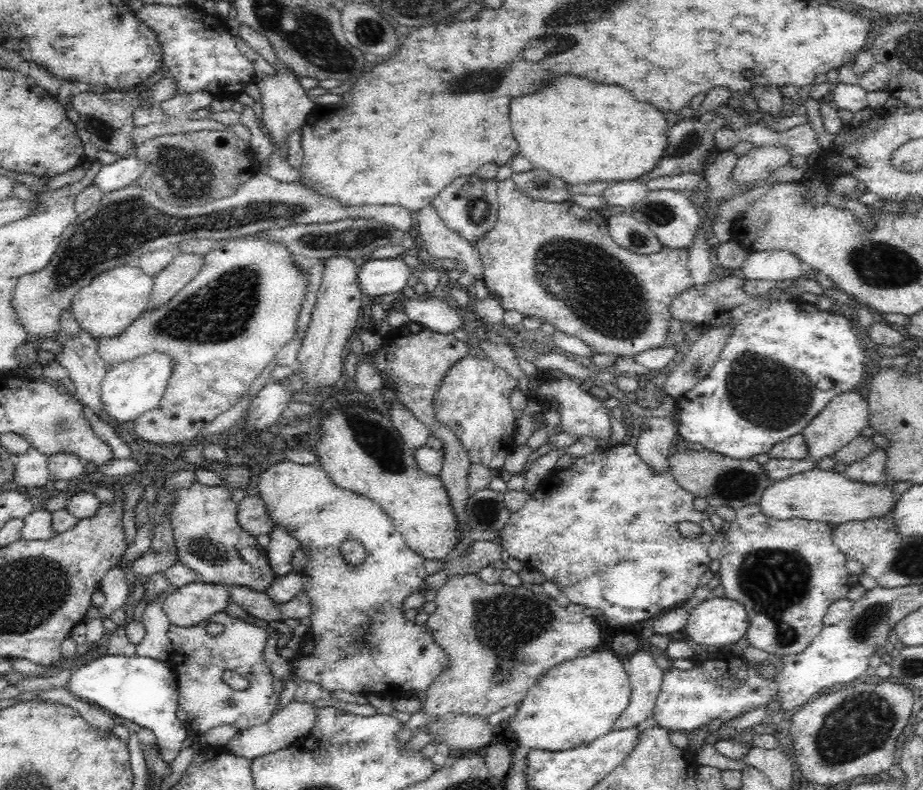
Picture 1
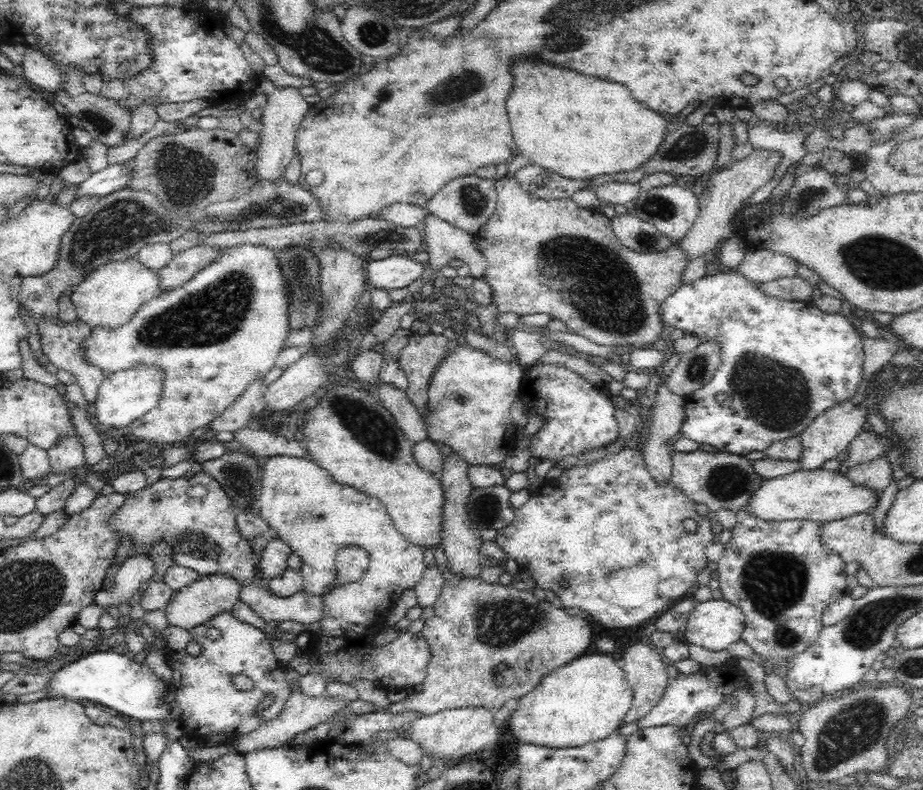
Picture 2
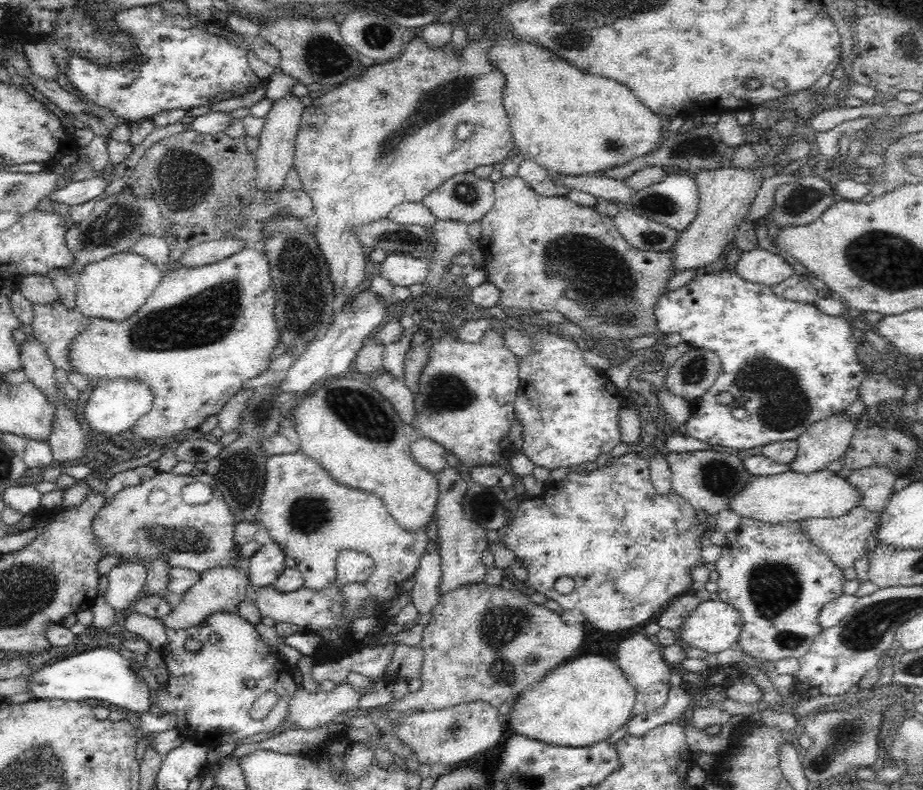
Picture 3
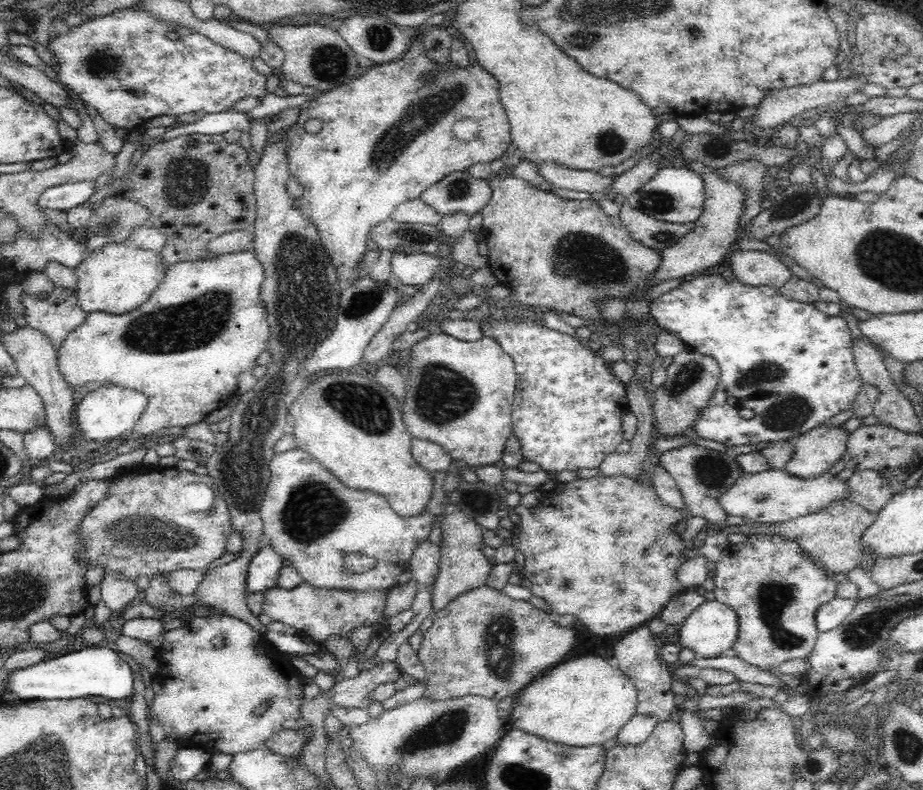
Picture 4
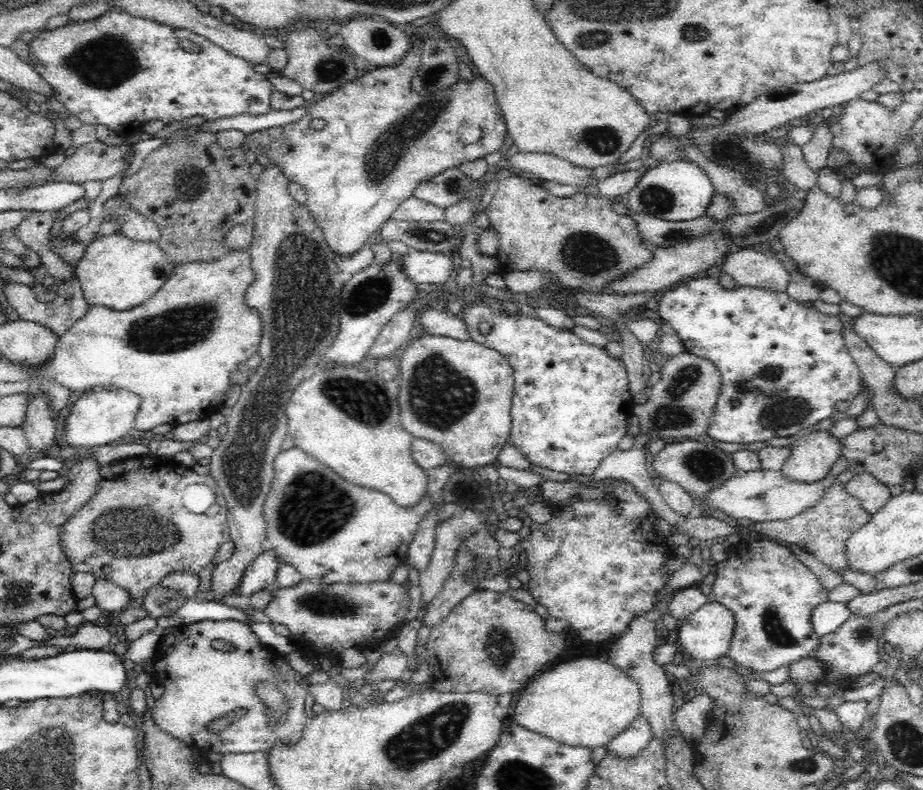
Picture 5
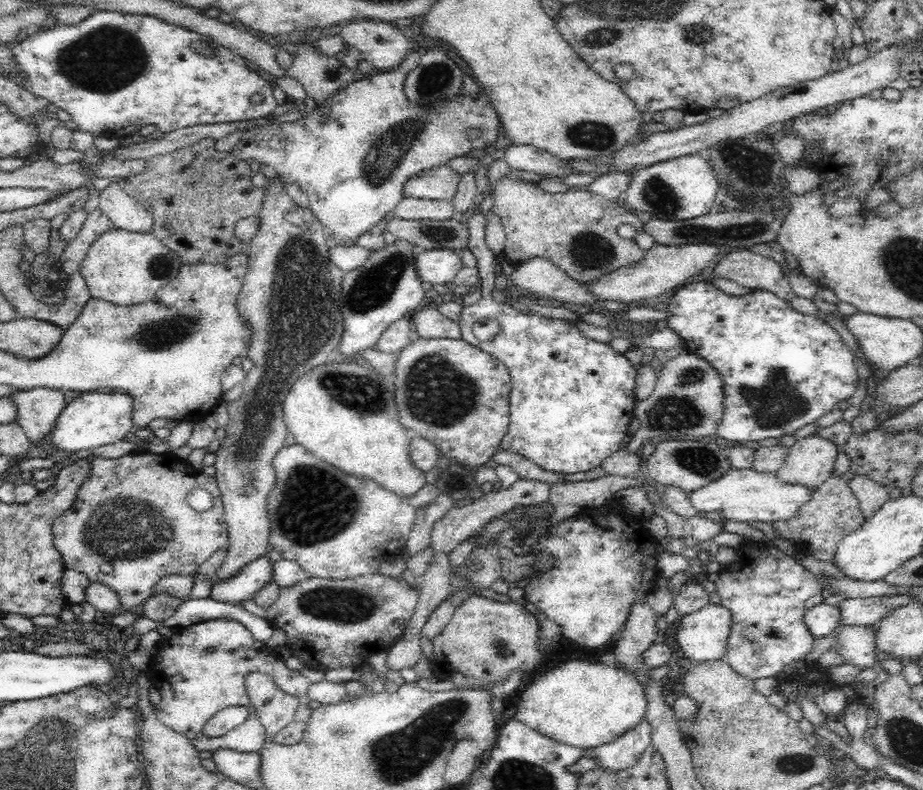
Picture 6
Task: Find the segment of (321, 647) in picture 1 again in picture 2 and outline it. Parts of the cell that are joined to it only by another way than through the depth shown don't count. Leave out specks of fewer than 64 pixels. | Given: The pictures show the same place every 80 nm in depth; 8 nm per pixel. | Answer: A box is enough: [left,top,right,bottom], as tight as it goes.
[257,456,431,693]

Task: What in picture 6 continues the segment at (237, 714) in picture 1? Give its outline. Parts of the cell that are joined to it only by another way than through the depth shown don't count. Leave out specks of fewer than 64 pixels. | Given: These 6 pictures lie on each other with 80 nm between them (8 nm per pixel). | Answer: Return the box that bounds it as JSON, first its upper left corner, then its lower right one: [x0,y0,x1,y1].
[152,618,311,753]

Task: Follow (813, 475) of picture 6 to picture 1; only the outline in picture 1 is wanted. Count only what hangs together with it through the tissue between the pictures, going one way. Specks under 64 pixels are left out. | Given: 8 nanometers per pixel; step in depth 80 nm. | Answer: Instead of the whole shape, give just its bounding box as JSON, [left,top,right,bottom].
[802,390,869,466]

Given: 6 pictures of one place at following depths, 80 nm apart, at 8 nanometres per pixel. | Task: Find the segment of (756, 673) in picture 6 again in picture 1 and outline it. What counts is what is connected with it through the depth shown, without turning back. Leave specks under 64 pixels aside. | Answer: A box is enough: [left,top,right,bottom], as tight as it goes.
[718,504,852,656]

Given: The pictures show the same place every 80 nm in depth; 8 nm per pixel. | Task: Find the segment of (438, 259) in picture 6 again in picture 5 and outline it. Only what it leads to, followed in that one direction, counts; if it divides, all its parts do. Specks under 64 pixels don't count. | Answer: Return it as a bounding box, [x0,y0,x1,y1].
[401,250,454,287]

